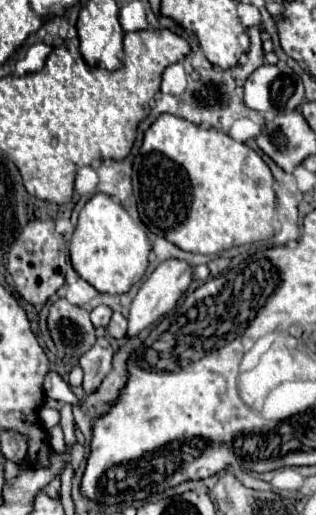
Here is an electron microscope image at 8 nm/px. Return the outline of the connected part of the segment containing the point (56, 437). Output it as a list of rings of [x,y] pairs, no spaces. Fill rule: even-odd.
[[[55,425],[53,429],[49,429],[49,435],[51,435],[51,445],[53,445],[53,449],[57,451],[57,453],[65,453],[67,449],[67,445],[65,445],[65,439],[63,439],[63,431],[61,431],[61,427],[59,425]]]

